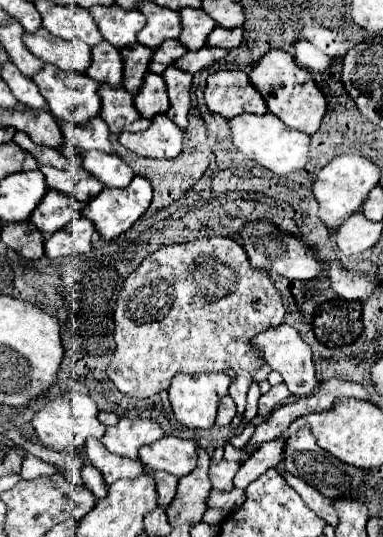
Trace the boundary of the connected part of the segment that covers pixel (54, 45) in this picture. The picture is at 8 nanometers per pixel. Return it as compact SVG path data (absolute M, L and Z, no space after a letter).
M40 28L36 34L24 34L24 44L36 58L62 70L84 74L92 60L90 46L86 42L56 38L46 28Z

